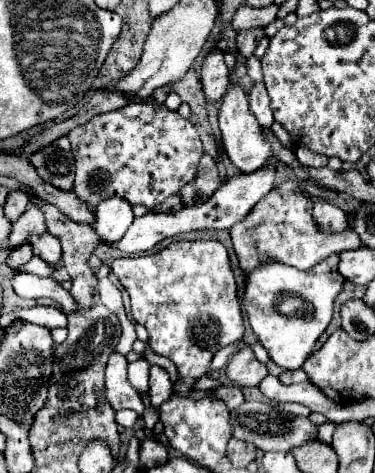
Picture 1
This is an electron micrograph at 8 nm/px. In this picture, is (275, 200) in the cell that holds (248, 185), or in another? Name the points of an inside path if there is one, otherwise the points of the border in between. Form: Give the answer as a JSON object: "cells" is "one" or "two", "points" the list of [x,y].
{"cells":"two","points":[[230,230],[232,225],[245,219],[246,215],[252,210],[252,207],[276,186]]}

